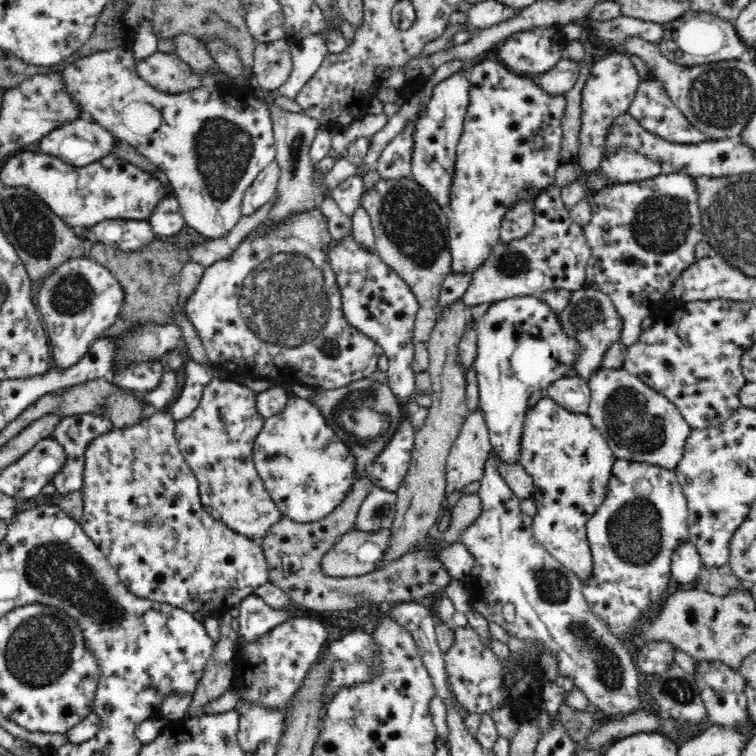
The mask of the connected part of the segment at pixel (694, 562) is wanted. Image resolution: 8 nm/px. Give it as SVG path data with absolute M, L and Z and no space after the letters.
M689 540L678 542L678 546L672 550L671 576L673 585L678 587L694 587L700 570L700 558L695 544Z

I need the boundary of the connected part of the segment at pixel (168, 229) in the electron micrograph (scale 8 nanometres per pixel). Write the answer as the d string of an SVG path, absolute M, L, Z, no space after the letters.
M174 196L164 197L148 221L161 239L169 239L186 226L179 202Z

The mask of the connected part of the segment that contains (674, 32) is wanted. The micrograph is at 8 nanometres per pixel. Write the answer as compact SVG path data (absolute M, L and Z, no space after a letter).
M687 11L682 17L666 23L666 32L660 42L659 50L672 62L684 67L698 66L740 58L740 54L751 51L738 37L733 23L722 21L718 16L702 12Z

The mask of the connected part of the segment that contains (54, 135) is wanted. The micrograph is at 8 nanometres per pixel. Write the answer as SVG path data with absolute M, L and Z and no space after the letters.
M88 118L66 121L39 140L38 152L83 167L111 155L118 139L102 125Z

